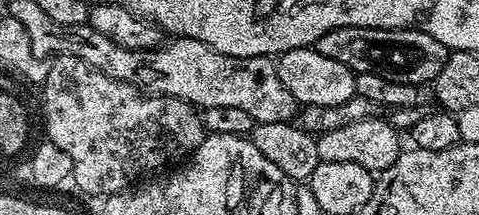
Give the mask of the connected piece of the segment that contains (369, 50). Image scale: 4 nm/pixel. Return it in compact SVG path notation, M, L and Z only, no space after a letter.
M333 27L333 31L325 31L325 35L321 35L321 39L317 39L313 47L321 55L327 56L328 59L337 59L341 63L345 63L345 67L349 67L355 74L376 73L385 79L393 79L397 83L409 83L416 87L423 87L426 81L427 84L434 82L435 77L440 75L449 54L445 43L440 43L439 40L433 39L433 35L420 29Z

